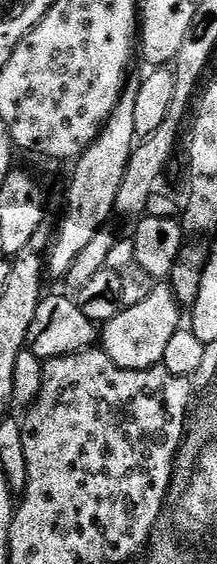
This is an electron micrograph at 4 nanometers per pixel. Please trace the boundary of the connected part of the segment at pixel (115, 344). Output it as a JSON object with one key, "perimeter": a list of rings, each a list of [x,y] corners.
{"perimeter":[[[158,283],[148,299],[136,303],[136,307],[123,308],[111,321],[101,326],[100,348],[121,369],[152,369],[161,366],[164,350],[183,321],[184,313],[178,310],[173,291],[166,283]]]}

